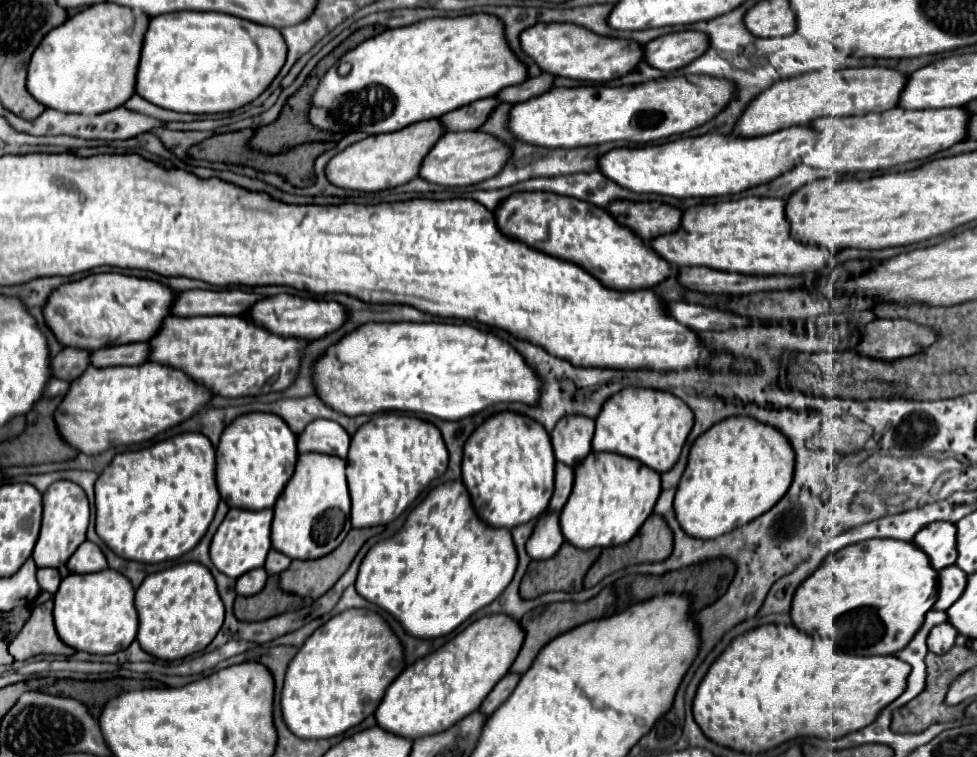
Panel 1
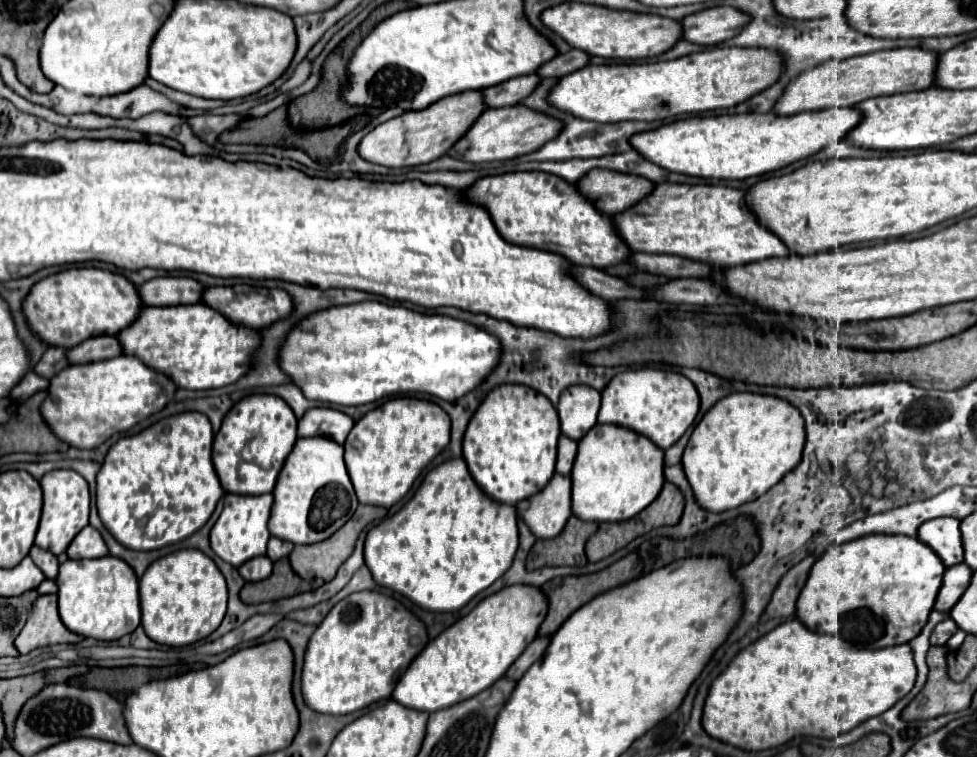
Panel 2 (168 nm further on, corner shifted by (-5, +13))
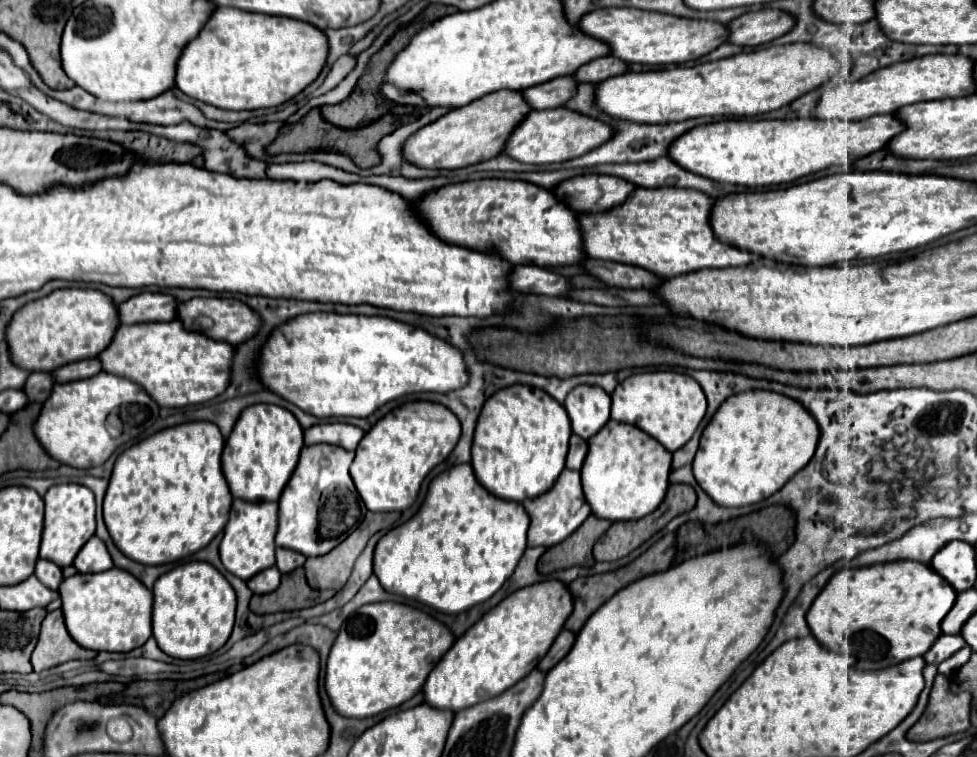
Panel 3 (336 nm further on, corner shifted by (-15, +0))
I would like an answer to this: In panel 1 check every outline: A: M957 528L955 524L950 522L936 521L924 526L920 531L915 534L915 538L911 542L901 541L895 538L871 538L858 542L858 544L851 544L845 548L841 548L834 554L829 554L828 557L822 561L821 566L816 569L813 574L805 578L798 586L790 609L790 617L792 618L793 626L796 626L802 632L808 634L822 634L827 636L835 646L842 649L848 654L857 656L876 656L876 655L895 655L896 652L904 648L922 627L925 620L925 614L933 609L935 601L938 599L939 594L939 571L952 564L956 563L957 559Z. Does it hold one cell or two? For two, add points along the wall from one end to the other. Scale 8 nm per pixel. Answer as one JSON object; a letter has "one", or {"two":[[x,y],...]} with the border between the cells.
{"A":{"two":[[913,541],[927,555],[930,563],[938,571]]}}

